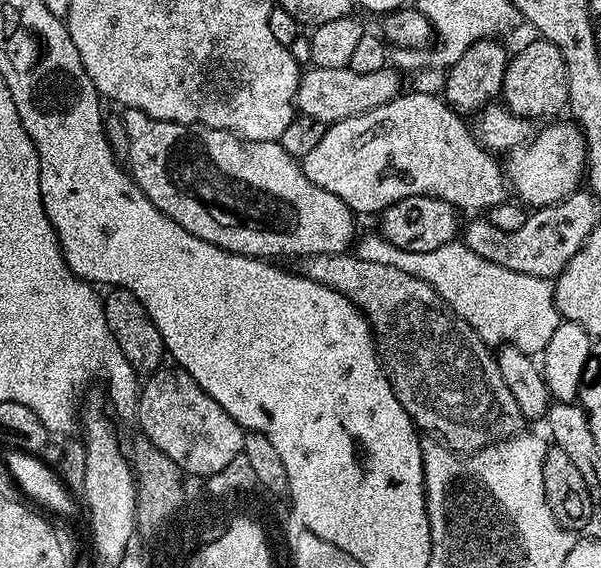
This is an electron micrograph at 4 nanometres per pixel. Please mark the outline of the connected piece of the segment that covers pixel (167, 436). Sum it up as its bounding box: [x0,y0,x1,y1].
[137,368,245,480]

